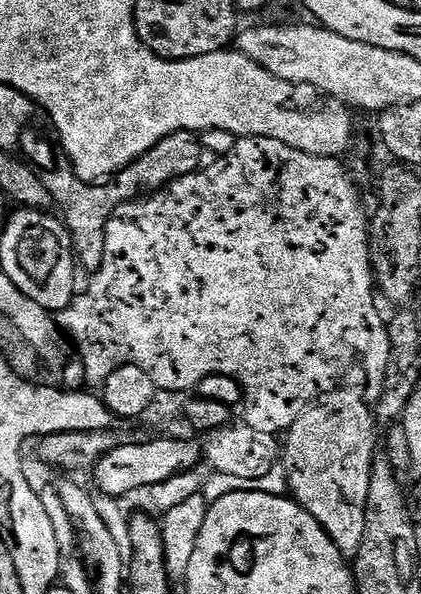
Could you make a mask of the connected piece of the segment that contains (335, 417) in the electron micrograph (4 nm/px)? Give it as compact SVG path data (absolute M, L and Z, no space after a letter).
M340 389L330 392L320 403L306 409L301 418L293 424L292 429L288 430L283 441L283 468L289 477L289 493L292 500L302 505L316 519L319 527L327 531L335 547L339 547L339 551L346 559L353 559L356 558L363 543L367 487L371 483L373 458L378 452L379 425L375 420L374 410L370 406L369 409L365 406L365 401L359 394L352 393L349 389Z

